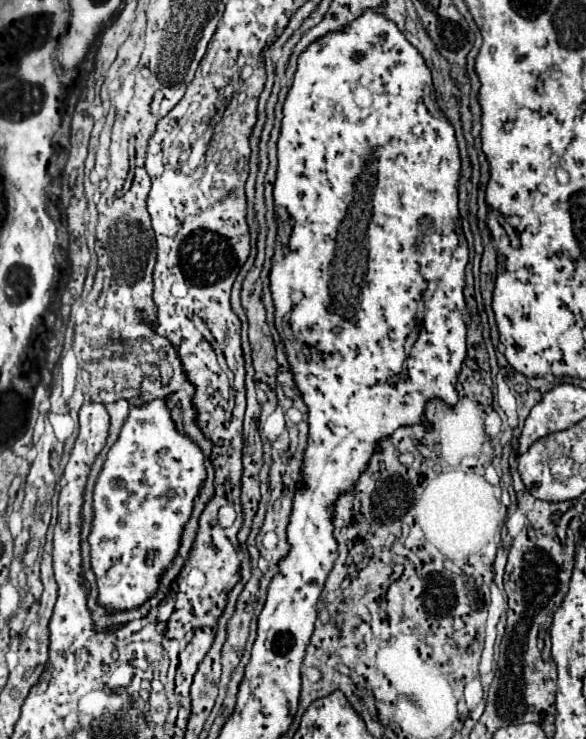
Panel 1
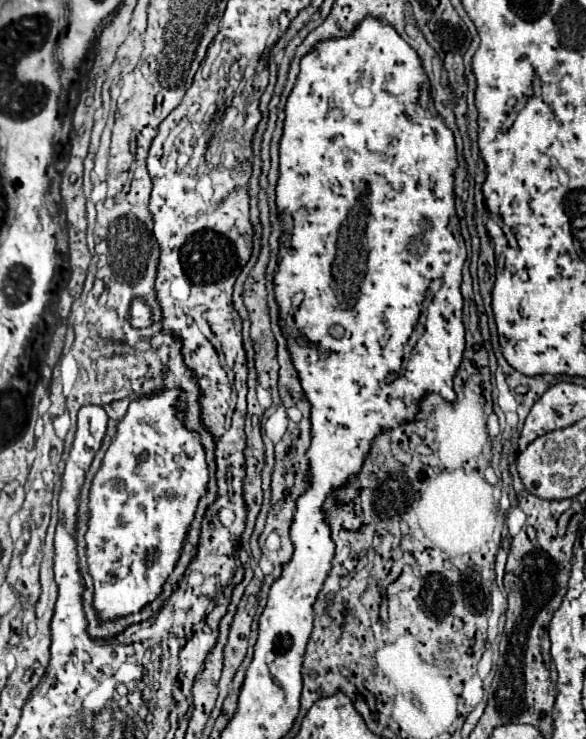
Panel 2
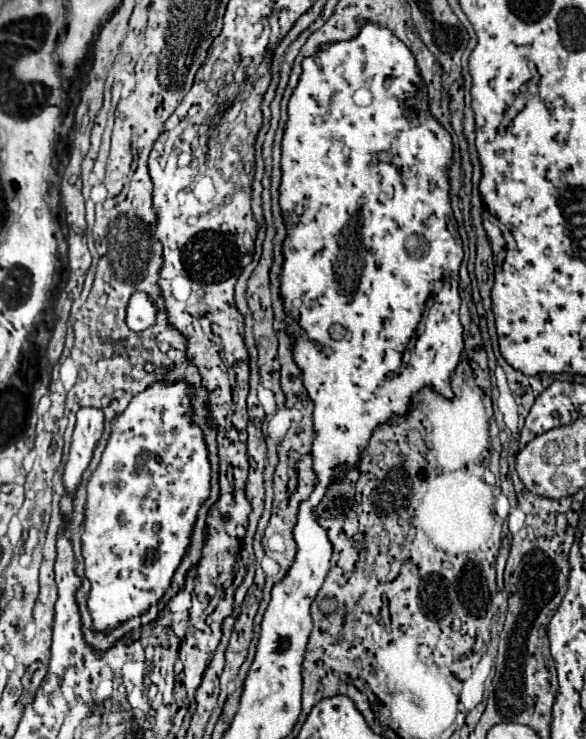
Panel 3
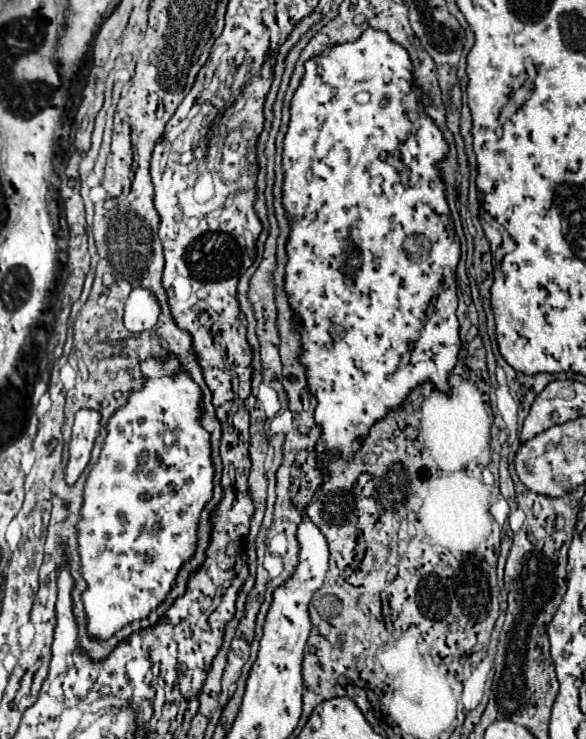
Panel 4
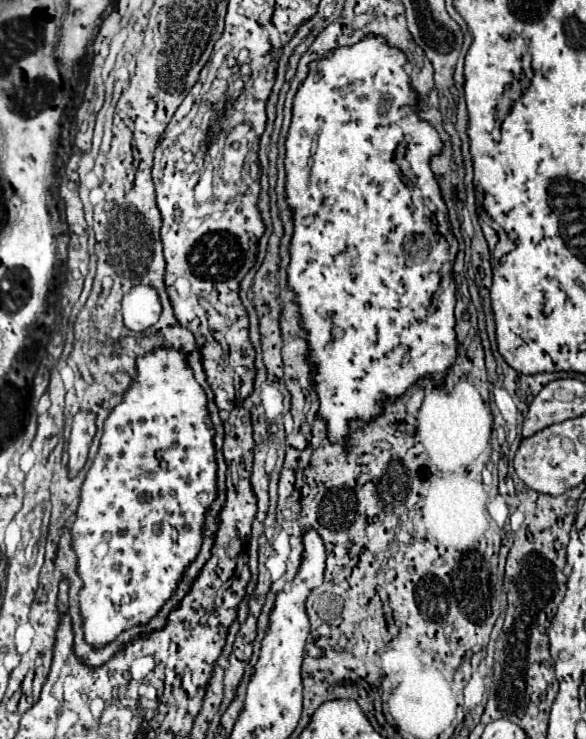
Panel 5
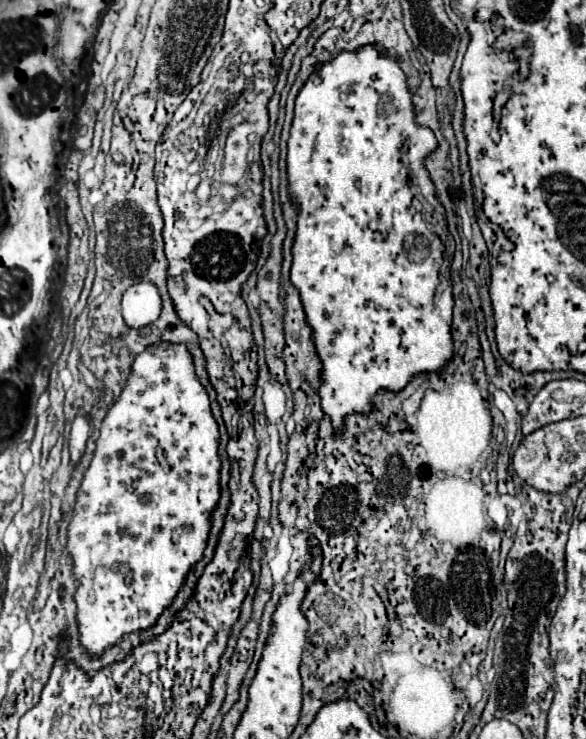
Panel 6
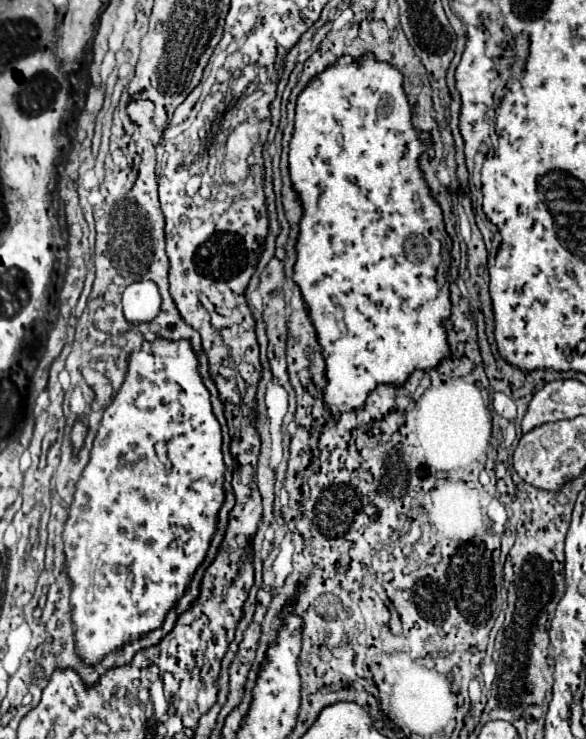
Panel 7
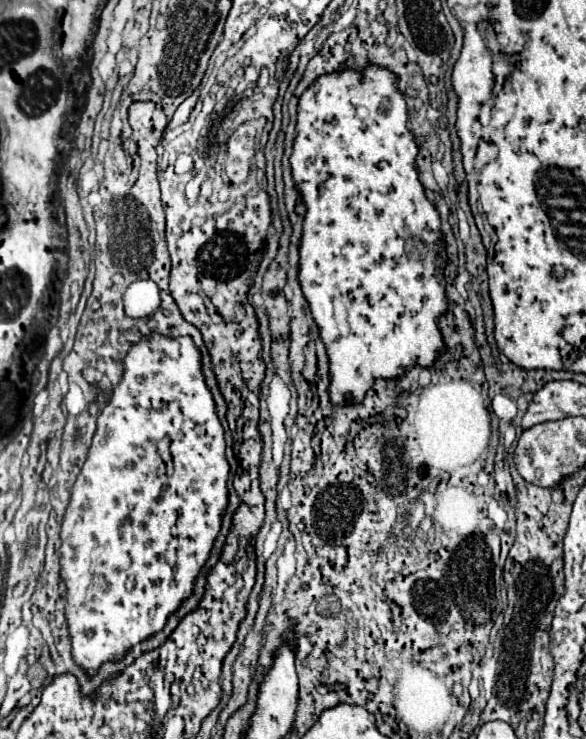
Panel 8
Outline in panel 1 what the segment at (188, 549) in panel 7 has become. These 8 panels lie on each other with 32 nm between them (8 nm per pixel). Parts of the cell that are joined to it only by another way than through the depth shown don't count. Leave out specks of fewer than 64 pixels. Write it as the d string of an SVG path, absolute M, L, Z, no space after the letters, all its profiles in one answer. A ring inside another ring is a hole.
M154 400L142 408L132 406L120 438L110 448L106 464L94 486L94 522L88 540L92 546L92 570L100 588L100 604L128 610L140 606L156 592L158 576L166 572L178 552L184 524L190 518L194 498L198 496L198 488L204 478L206 470L202 450L186 434L176 432L166 400Z

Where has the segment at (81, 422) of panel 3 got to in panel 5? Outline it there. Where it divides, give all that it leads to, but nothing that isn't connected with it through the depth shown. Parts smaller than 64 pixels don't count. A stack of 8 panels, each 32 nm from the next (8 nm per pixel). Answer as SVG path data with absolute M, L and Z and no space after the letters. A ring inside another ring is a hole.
M78 412L74 416L72 434L68 440L68 454L70 454L68 478L76 478L76 474L84 468L94 434L96 434L96 414L94 412Z

